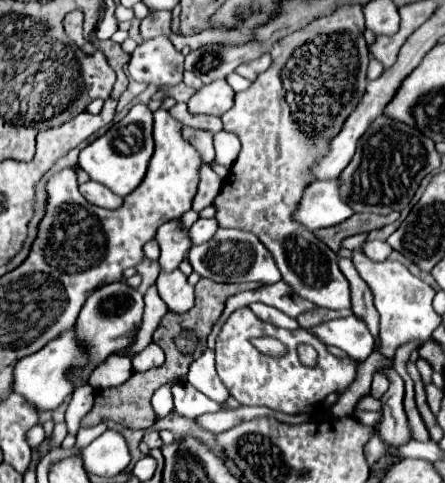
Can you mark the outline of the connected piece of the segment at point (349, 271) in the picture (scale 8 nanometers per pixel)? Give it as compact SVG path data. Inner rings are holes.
M341 257L339 259L339 267L341 267L343 275L347 277L347 281L351 285L353 313L357 317L363 317L367 327L369 327L369 331L373 333L373 337L377 337L379 315L377 315L377 309L373 307L373 293L369 291L369 285L357 275L357 269L353 267L353 263L349 263L349 257Z

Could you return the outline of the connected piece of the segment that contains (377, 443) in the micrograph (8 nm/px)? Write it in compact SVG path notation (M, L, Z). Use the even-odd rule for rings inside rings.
M375 435L375 437L365 445L365 457L367 457L369 465L373 465L373 463L383 455L383 453L385 453L385 445L381 443L379 435Z

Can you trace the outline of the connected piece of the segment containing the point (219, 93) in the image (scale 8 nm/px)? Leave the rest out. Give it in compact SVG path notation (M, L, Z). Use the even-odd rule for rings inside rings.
M217 79L203 89L199 89L189 99L189 111L191 113L207 113L207 115L223 115L233 107L233 95L235 91L229 87L227 79Z

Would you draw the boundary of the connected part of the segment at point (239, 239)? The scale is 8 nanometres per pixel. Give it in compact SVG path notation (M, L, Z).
M219 229L211 241L191 247L187 259L197 275L217 283L241 283L241 281L277 283L281 281L281 273L271 253L265 249L265 245L253 233L245 233L239 229Z

